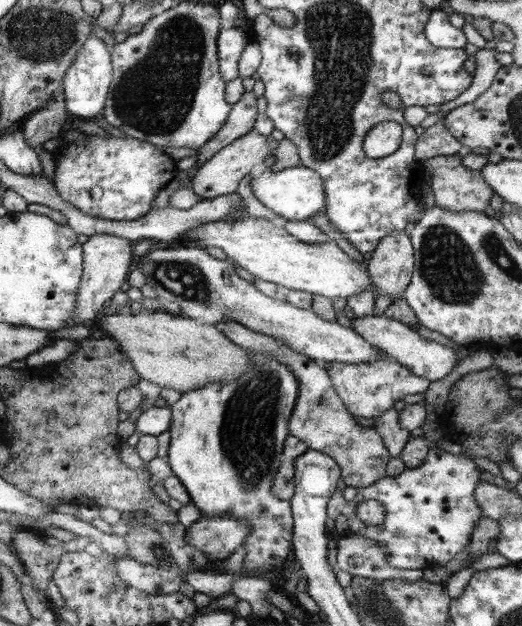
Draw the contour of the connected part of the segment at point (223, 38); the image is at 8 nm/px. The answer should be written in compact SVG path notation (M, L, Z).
M231 27L222 29L219 33L218 56L223 57L219 61L219 69L223 69L223 77L227 77L227 82L233 81L239 75L238 61L245 52L246 46L253 38L246 35L240 28Z

